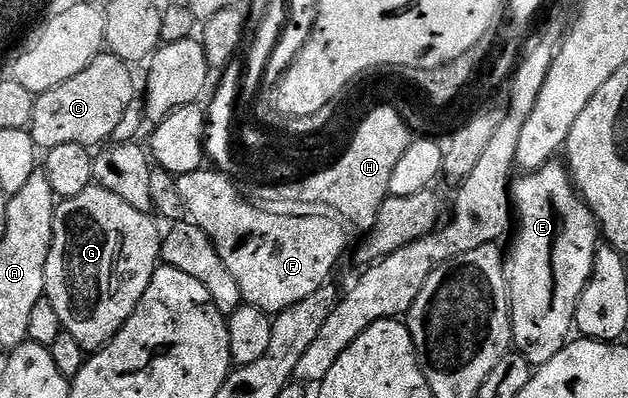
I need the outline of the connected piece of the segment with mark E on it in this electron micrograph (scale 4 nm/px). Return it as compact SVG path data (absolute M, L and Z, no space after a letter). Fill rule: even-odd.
M562 163L545 165L534 173L522 173L512 185L512 209L516 214L516 232L513 234L513 237L515 237L514 242L510 245L510 253L508 249L504 257L506 287L508 290L508 300L510 302L510 326L514 332L512 345L521 357L530 361L531 366L537 367L551 361L568 343L568 338L571 336L569 333L572 333L574 329L574 308L578 305L578 299L584 291L584 287L590 281L590 276L594 270L594 257L598 254L600 248L600 230L598 228L598 221L594 218L594 212L586 206L585 201L582 199L582 194L574 188L574 183L570 180L567 166Z

